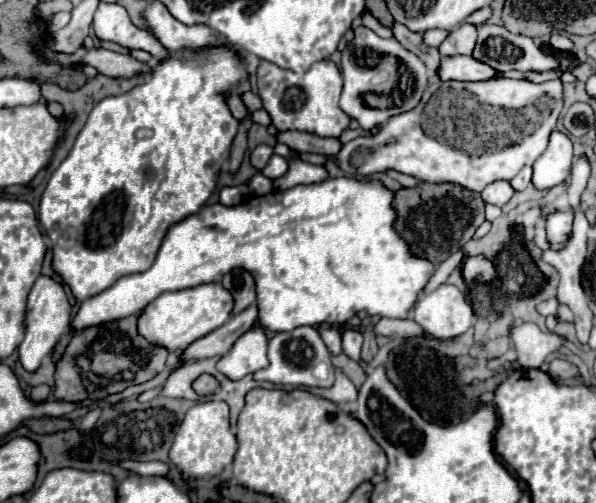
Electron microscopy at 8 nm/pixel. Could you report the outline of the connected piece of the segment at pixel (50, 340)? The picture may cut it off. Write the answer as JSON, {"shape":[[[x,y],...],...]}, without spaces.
{"shape":[[[41,274],[37,278],[37,282],[33,284],[31,292],[29,292],[27,330],[25,330],[23,342],[19,344],[19,360],[21,360],[25,370],[29,370],[29,372],[37,370],[41,360],[55,350],[57,342],[61,340],[65,330],[69,328],[69,320],[71,320],[71,304],[67,300],[67,294],[65,294],[63,286],[59,282],[55,282],[51,276]]]}

